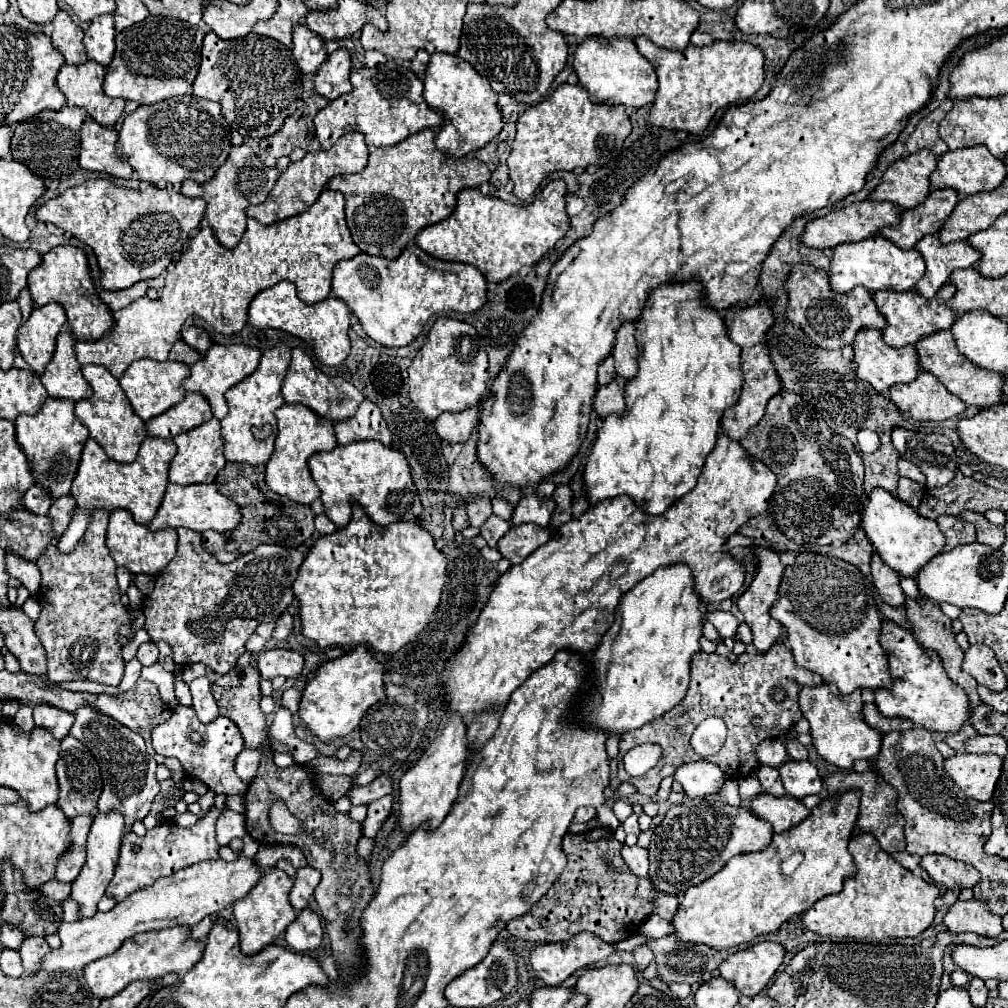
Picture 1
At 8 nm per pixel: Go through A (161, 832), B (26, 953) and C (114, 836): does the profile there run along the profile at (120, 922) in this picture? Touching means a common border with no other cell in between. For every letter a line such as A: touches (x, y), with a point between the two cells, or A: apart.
A: touches (167, 876)
B: touches (43, 959)
C: touches (88, 917)

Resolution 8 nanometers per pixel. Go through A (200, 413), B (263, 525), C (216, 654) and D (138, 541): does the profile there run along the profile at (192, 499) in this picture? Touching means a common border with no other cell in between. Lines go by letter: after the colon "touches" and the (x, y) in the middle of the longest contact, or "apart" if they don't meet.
A: apart
B: touches (236, 504)
C: touches (189, 528)
D: touches (161, 528)

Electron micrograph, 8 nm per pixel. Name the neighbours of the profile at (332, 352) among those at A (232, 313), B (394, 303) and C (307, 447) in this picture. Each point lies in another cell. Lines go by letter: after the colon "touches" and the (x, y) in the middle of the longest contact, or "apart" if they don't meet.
A: touches (295, 291)
B: touches (342, 301)
C: apart

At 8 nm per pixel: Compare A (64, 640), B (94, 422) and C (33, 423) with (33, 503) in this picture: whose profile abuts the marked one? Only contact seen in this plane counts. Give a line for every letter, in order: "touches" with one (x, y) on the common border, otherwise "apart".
A: touches (49, 508)
B: apart
C: touches (45, 491)

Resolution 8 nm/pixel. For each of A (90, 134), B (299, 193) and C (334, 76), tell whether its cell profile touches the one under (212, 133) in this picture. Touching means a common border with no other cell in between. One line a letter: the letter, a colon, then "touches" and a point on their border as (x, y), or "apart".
A: touches (123, 157)
B: apart
C: apart

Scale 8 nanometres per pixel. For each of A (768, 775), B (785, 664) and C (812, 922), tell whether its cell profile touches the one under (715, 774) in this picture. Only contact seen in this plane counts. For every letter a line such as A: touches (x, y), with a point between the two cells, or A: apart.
A: apart
B: touches (718, 766)
C: apart

